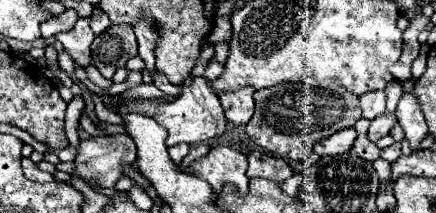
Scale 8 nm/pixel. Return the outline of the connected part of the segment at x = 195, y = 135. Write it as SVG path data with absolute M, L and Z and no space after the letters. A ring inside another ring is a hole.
M194 77L190 87L184 87L182 95L176 97L170 103L160 103L160 101L126 101L124 105L120 105L120 109L116 109L118 113L124 109L126 111L140 111L142 115L148 115L152 119L156 119L162 127L168 129L168 139L166 145L178 145L178 143L204 143L208 139L220 137L226 131L228 119L224 119L224 109L220 105L218 95L214 93L214 89L210 87L210 81L204 77Z

